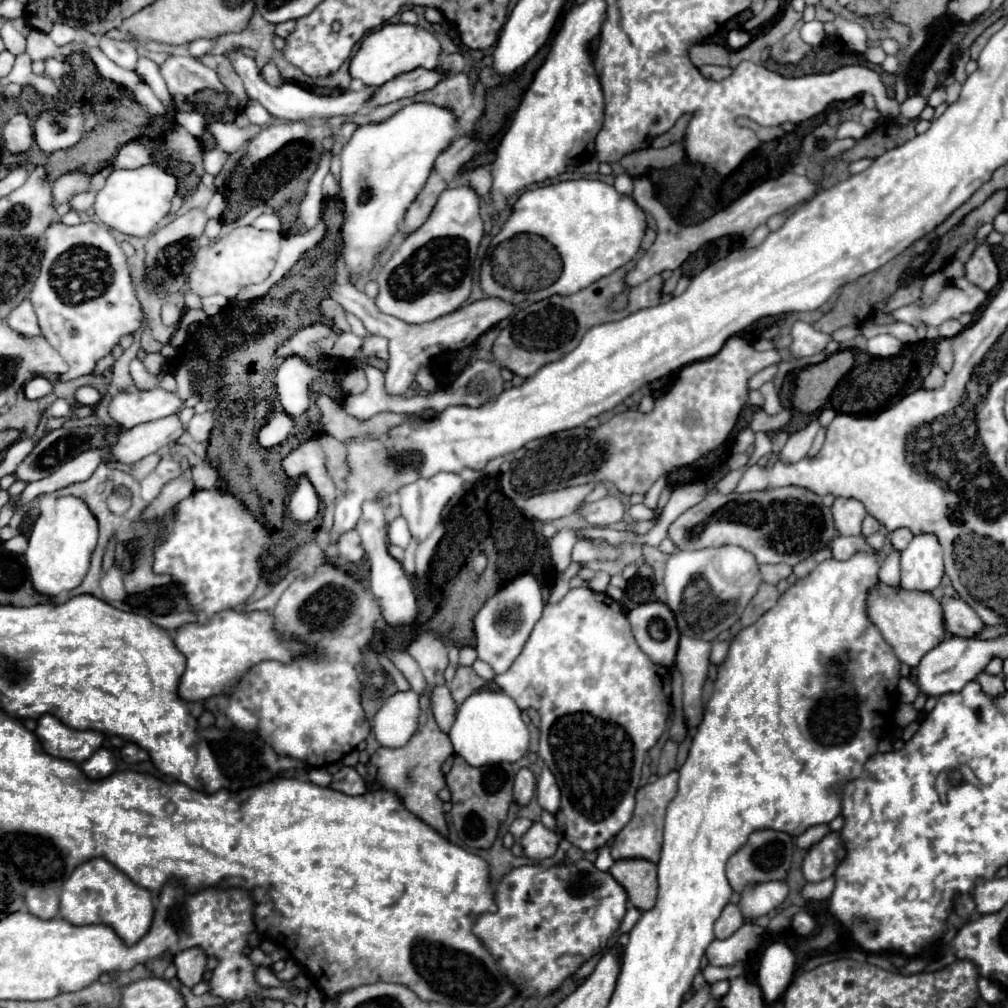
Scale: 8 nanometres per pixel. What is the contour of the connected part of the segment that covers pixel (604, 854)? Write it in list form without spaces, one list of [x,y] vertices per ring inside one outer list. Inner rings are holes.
[[[608,845],[604,846],[604,848],[600,848],[594,866],[596,866],[600,872],[608,872],[610,866],[612,866],[612,862],[614,862],[614,860],[612,860],[610,850],[608,850]]]

